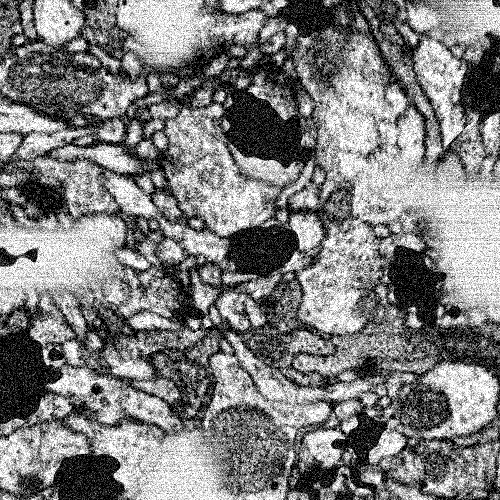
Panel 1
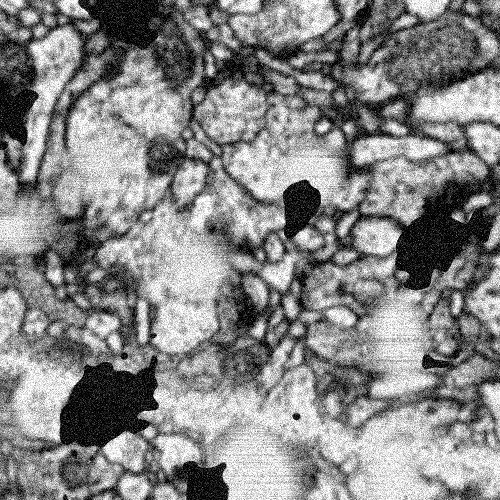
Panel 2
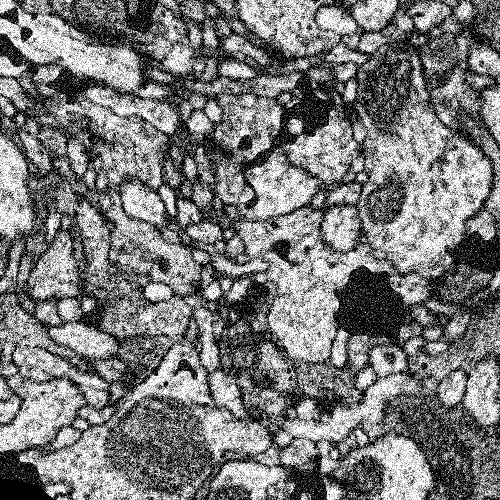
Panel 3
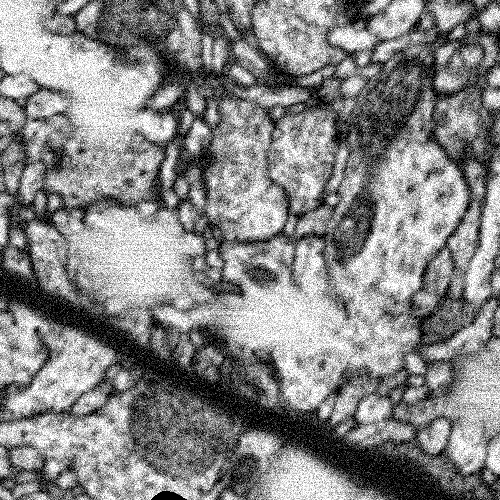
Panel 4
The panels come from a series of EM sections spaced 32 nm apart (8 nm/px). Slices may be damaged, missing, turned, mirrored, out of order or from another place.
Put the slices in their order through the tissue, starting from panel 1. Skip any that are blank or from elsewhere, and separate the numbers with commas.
1, 2, 3, 4

